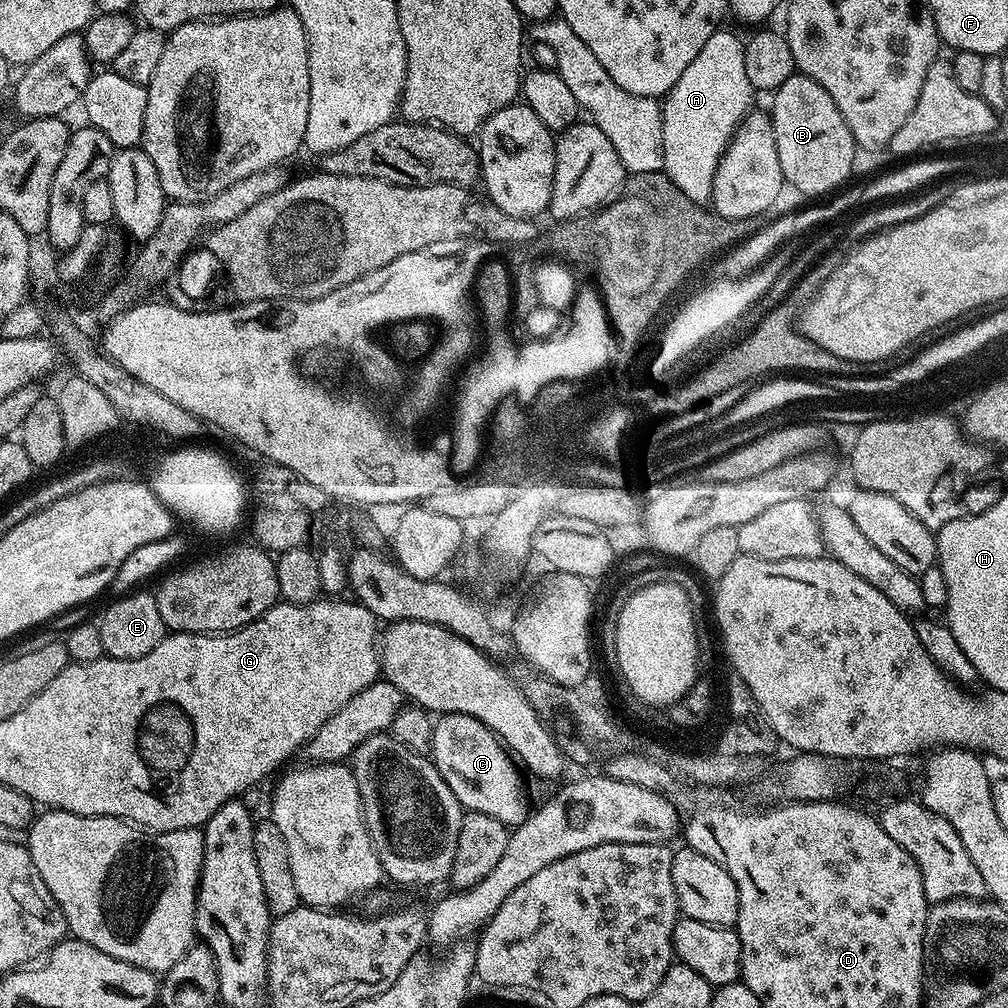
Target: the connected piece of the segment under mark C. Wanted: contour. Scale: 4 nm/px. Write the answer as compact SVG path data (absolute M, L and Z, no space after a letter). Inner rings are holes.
M450 712L441 715L432 726L432 747L430 759L433 766L442 774L446 786L458 798L460 807L469 812L481 812L490 814L490 818L498 818L498 822L515 826L528 817L530 805L524 797L524 780L517 761L513 759L507 748L500 742L500 738L490 731L482 722L478 722L473 716Z

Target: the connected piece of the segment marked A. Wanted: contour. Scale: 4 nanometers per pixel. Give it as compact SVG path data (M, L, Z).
M718 30L706 38L706 46L698 50L682 78L674 82L666 97L666 118L661 122L664 175L686 194L686 198L703 205L711 201L712 183L721 154L728 149L736 127L753 107L754 90L750 78L746 78L745 41L724 31Z

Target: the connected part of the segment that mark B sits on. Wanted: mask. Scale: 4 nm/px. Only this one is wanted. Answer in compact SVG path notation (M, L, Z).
M794 74L782 82L771 100L774 142L778 142L778 162L785 181L808 196L835 193L835 188L851 174L858 149L838 106L834 106L834 98L810 77Z

